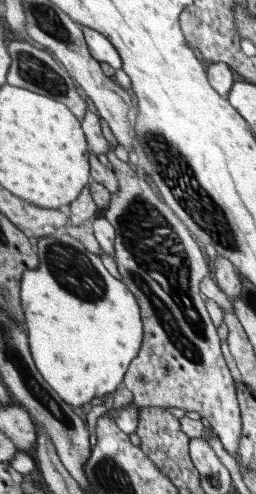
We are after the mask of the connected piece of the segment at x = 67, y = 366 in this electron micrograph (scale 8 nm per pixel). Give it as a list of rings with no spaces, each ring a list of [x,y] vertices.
[[[69,234],[63,235],[50,235],[40,238],[38,242],[38,251],[40,256],[40,265],[36,269],[26,270],[23,273],[23,279],[20,281],[20,300],[23,303],[23,311],[26,313],[25,331],[30,339],[31,356],[34,357],[33,361],[39,372],[43,375],[43,378],[47,380],[53,387],[53,390],[68,404],[74,405],[74,407],[80,407],[80,405],[88,405],[88,401],[92,401],[94,397],[106,396],[106,393],[114,392],[122,379],[127,375],[127,371],[130,369],[131,364],[136,360],[136,356],[139,355],[140,345],[142,345],[142,317],[140,317],[140,307],[136,303],[136,297],[131,293],[130,289],[120,283],[116,277],[112,277],[106,267],[102,265],[100,257],[96,257],[94,253],[86,251],[86,247],[82,245],[82,242],[70,237]]]

